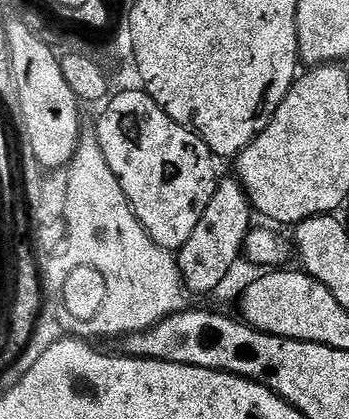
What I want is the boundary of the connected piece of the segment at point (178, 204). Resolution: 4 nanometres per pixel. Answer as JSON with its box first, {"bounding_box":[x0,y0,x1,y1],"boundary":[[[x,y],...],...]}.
{"bounding_box":[97,90,219,253],"boundary":[[[144,90],[112,94],[103,109],[103,116],[97,125],[97,146],[102,149],[102,155],[109,162],[110,169],[117,177],[134,215],[141,221],[147,235],[155,244],[177,253],[192,237],[193,230],[197,229],[202,214],[209,207],[213,193],[216,192],[219,173],[214,151],[190,127],[182,127],[168,117],[159,108],[157,101],[153,101],[153,97],[149,97]]]}

